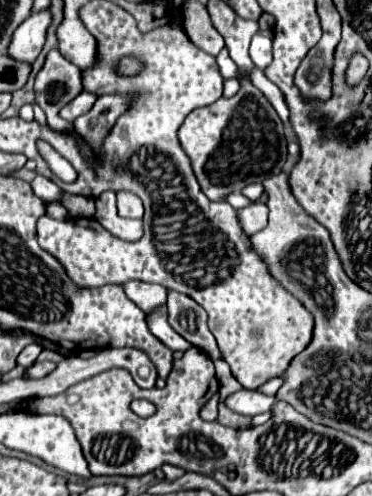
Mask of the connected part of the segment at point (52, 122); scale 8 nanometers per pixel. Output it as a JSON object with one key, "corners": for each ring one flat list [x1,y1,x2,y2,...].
{"corners":[[51,49,43,69,35,77,35,101,47,113,47,125,57,133,75,135,73,125,57,115,57,111,81,93,81,69,69,63,59,49]]}

